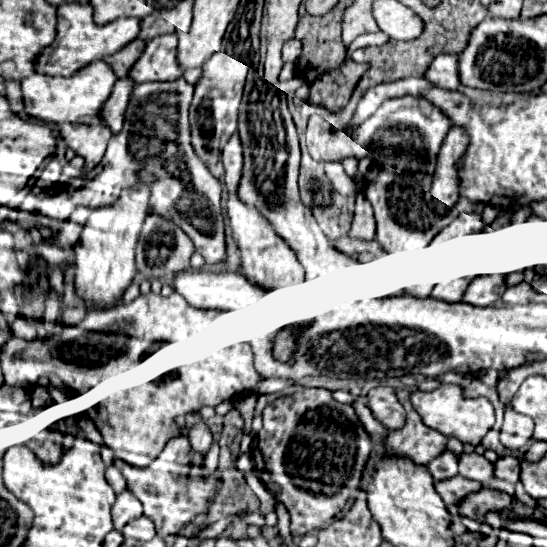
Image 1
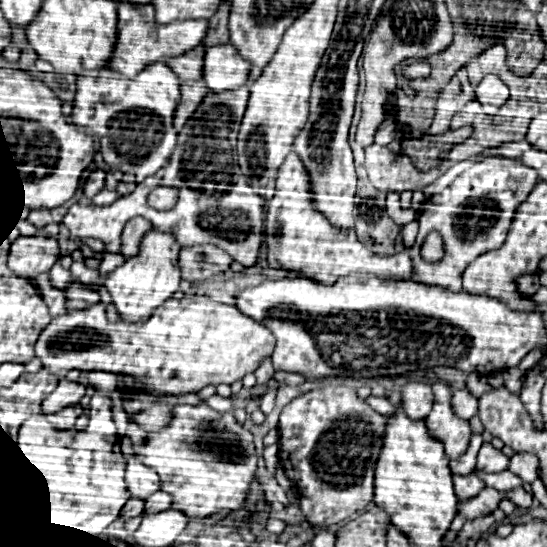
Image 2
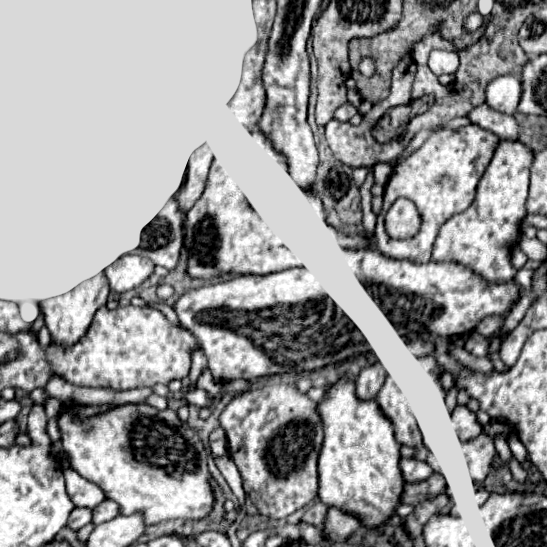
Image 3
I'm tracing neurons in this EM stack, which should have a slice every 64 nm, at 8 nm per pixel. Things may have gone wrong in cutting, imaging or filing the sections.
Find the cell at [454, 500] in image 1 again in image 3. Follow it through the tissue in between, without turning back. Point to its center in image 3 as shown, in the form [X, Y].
[416, 472]

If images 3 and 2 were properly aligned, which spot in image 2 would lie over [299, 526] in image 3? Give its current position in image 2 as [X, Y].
[349, 530]

